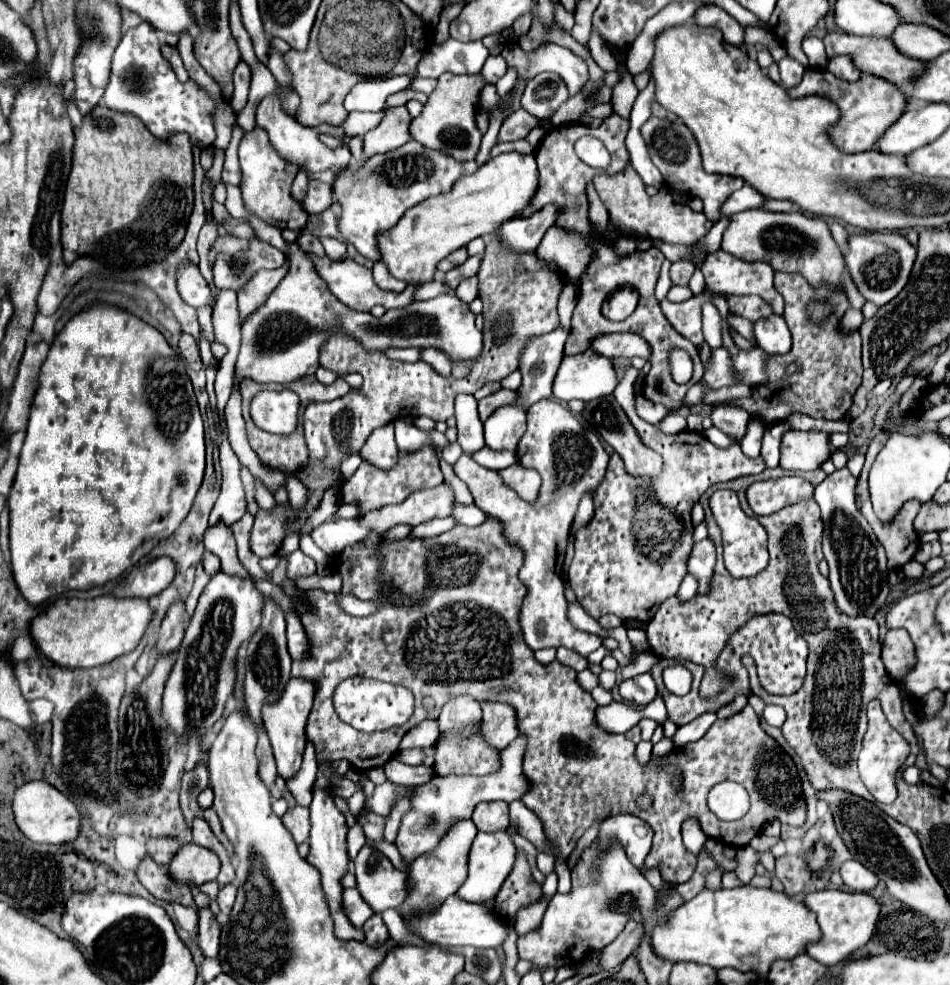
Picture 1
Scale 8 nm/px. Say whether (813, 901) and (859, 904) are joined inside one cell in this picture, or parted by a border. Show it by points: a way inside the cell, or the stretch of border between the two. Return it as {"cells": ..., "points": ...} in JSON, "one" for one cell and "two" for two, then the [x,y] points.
{"cells":"one","points":[[836,897]]}

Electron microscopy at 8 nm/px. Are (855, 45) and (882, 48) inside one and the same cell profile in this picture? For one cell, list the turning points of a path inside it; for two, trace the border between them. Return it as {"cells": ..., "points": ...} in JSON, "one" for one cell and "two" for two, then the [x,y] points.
{"cells":"one","points":[[869,47]]}

